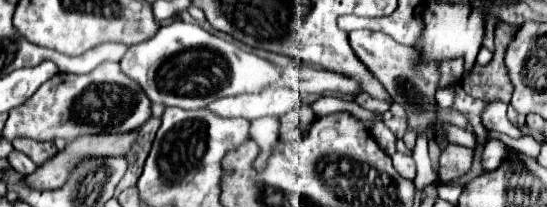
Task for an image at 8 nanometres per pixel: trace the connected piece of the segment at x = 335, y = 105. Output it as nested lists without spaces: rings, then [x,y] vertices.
[[[322,94],[318,96],[314,102],[308,104],[316,116],[324,116],[324,114],[332,114],[332,112],[348,112],[352,116],[356,116],[358,120],[374,120],[376,112],[370,112],[366,108],[362,108],[358,102],[350,102],[342,96],[336,94]]]

